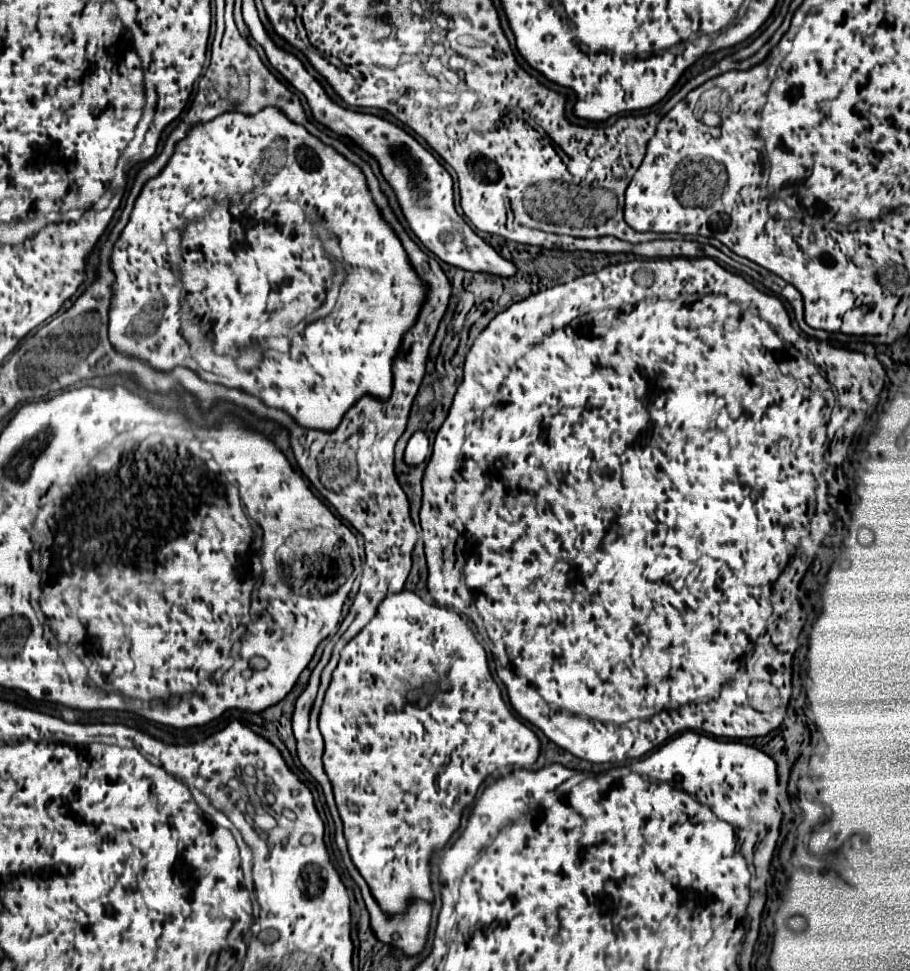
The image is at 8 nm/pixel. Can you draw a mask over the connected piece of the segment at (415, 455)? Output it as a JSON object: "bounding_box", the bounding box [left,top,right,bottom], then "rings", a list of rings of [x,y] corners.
{"bounding_box":[405,433,429,467],"rings":[[[415,433],[409,443],[407,443],[407,449],[405,449],[405,463],[409,467],[417,467],[421,465],[425,459],[427,459],[427,453],[429,453],[429,439],[425,433]]]}

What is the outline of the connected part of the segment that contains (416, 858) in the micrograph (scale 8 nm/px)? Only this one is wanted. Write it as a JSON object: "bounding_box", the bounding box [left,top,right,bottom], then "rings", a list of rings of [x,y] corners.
{"bounding_box":[319,591,539,913],"rings":[[[401,591],[401,593],[387,595],[385,601],[379,605],[375,619],[371,619],[371,623],[367,627],[363,627],[361,633],[357,633],[343,647],[339,665],[333,671],[333,681],[327,689],[327,695],[325,695],[325,701],[323,701],[323,707],[321,707],[319,729],[321,729],[323,739],[325,739],[323,765],[325,765],[325,771],[331,779],[331,783],[333,783],[333,793],[335,793],[335,801],[337,801],[337,807],[339,807],[339,815],[343,819],[343,829],[345,829],[345,839],[347,839],[347,845],[349,845],[351,859],[353,859],[355,867],[359,869],[359,873],[369,883],[373,897],[379,901],[379,905],[387,913],[403,911],[407,899],[411,899],[411,897],[419,897],[419,899],[425,899],[425,901],[433,899],[429,855],[433,851],[437,851],[439,847],[443,847],[447,843],[447,839],[451,837],[451,833],[459,827],[461,811],[463,811],[465,805],[469,805],[475,799],[475,793],[477,793],[477,787],[481,785],[481,781],[489,773],[493,773],[497,767],[503,767],[503,765],[531,767],[539,757],[539,739],[537,739],[537,735],[527,725],[523,725],[509,711],[509,707],[505,705],[505,701],[501,697],[501,691],[499,691],[497,683],[491,677],[489,663],[487,663],[487,653],[475,641],[469,625],[453,611],[447,611],[447,609],[441,609],[441,607],[435,607],[435,605],[427,605],[413,591]]]}

